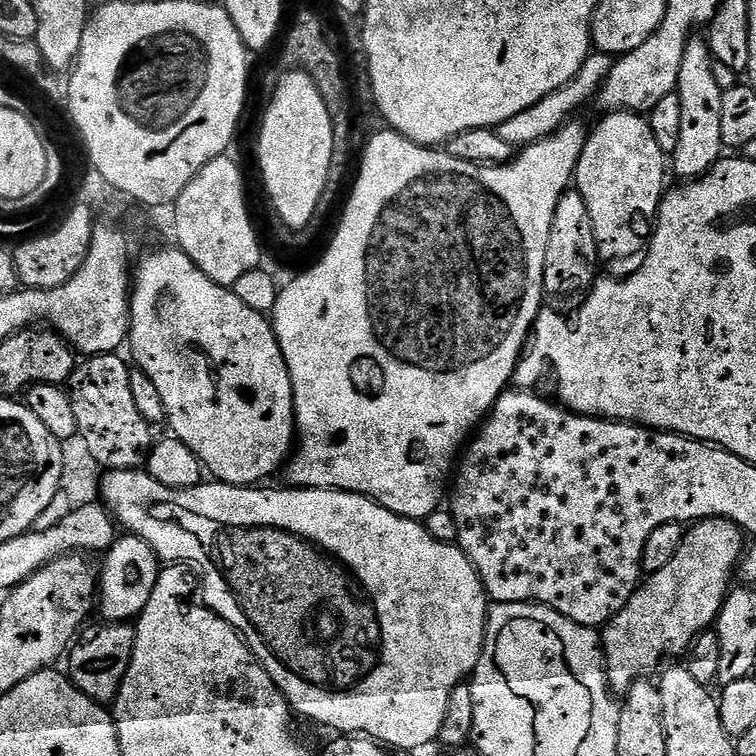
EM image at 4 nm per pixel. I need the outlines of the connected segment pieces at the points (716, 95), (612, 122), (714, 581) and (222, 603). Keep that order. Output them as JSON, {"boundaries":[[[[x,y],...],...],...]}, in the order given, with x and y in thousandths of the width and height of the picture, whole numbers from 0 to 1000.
{"boundaries":[[[[921,45],[911,52],[902,71],[902,87],[897,93],[894,123],[902,135],[902,168],[897,171],[897,193],[886,204],[886,222],[906,239],[933,233],[955,210],[959,200],[955,188],[955,130],[958,120],[950,114],[942,91],[944,81],[935,52]]],[[[804,148],[800,152],[800,159],[790,167],[788,171],[782,171],[778,175],[778,185],[772,190],[770,204],[762,216],[762,230],[759,234],[761,253],[770,257],[770,262],[775,262],[775,278],[780,278],[780,294],[786,299],[786,315],[788,316],[788,328],[792,331],[795,340],[803,344],[825,344],[829,339],[845,340],[848,335],[857,327],[858,317],[862,316],[862,304],[865,300],[864,292],[860,290],[866,287],[873,278],[873,267],[878,263],[881,253],[881,242],[878,243],[878,222],[881,228],[881,202],[870,193],[870,187],[866,185],[865,177],[860,172],[856,157],[844,148]]],[[[927,688],[906,702],[905,721],[899,724],[897,733],[892,733],[892,738],[886,738],[886,743],[882,749],[876,749],[876,754],[861,758],[841,779],[833,796],[828,796],[828,802],[823,802],[817,813],[798,832],[799,876],[804,907],[811,917],[829,918],[843,899],[861,896],[874,882],[873,873],[903,869],[911,861],[915,848],[946,827],[985,724],[987,705],[970,688]]],[[[143,622],[136,626],[132,638],[132,656],[143,676],[152,683],[155,694],[165,705],[192,714],[213,742],[237,743],[267,758],[269,798],[323,843],[335,865],[344,872],[344,880],[357,892],[357,897],[362,897],[386,933],[388,943],[397,946],[398,942],[418,958],[440,963],[440,970],[480,971],[515,991],[530,989],[534,995],[561,989],[570,979],[581,980],[595,918],[628,889],[640,858],[640,836],[646,832],[646,786],[614,729],[603,720],[579,717],[557,689],[522,683],[488,656],[444,651],[440,646],[349,646],[354,643],[279,639],[266,638],[254,646],[221,646],[190,622]]]]}

